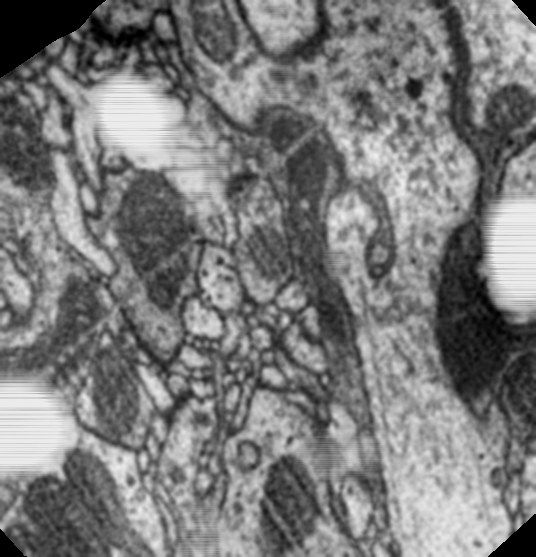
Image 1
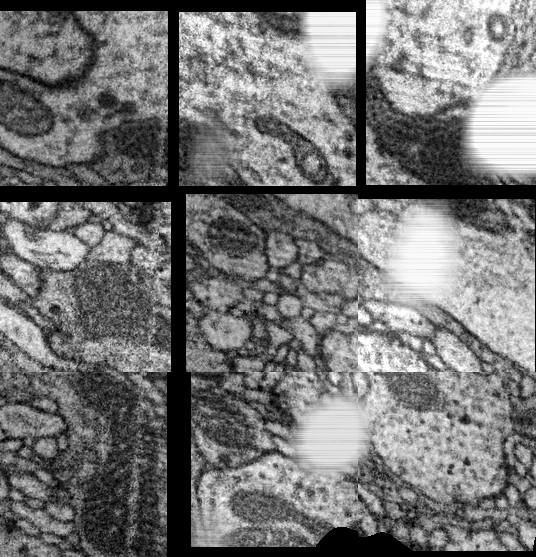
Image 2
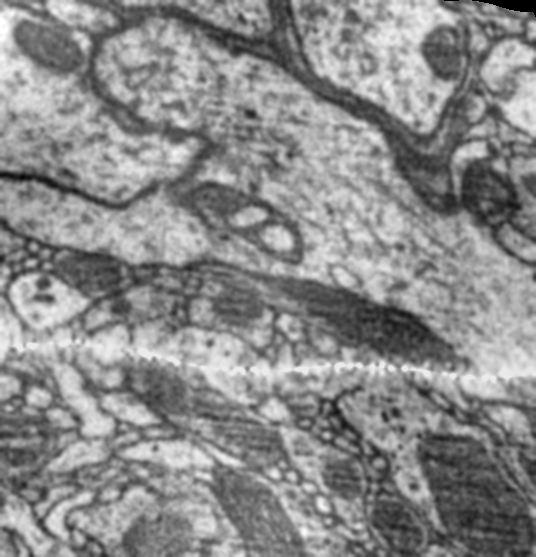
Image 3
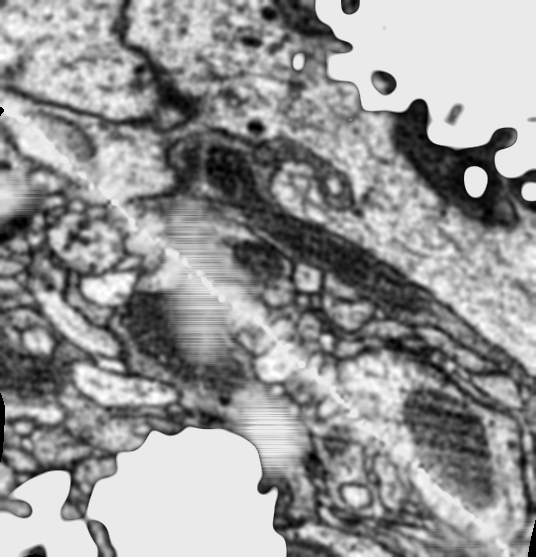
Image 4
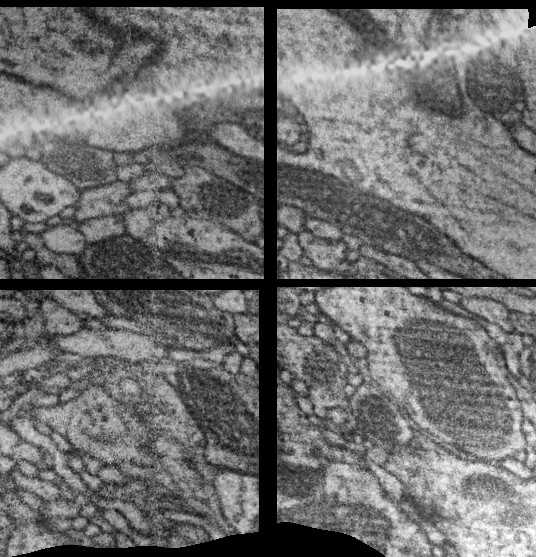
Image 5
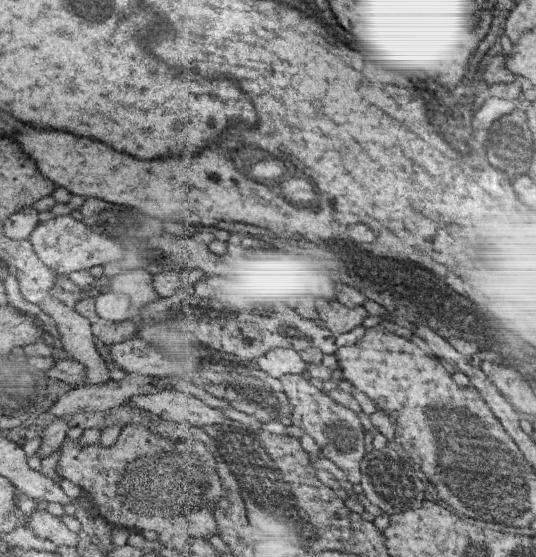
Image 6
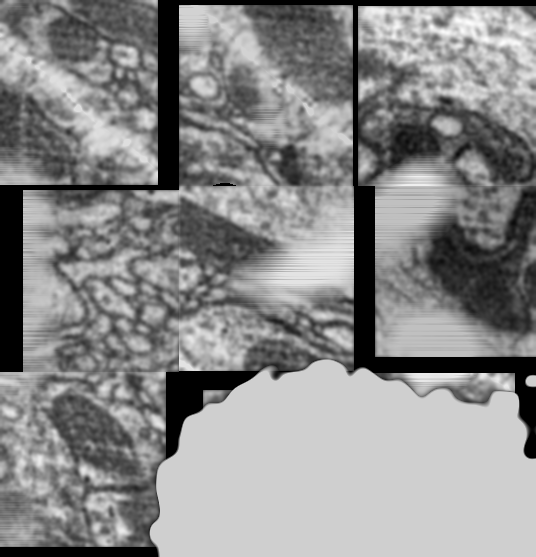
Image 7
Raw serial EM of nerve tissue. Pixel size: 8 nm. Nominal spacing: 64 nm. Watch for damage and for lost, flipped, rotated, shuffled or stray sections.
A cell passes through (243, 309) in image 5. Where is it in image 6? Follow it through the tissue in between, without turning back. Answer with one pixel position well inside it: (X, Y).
(278, 362)

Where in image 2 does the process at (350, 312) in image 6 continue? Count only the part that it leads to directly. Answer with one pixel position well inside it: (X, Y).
(331, 277)

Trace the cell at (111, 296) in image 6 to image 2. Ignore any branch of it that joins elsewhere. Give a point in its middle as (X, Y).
(54, 250)

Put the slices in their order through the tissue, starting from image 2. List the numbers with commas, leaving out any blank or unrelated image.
2, 1, 4, 7, 5, 3, 6

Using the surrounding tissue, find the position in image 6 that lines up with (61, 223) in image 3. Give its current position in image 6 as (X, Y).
(85, 171)

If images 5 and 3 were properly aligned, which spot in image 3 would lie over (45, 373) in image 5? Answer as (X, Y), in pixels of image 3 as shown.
(82, 478)

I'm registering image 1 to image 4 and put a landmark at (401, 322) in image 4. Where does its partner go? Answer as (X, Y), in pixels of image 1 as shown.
(330, 396)

